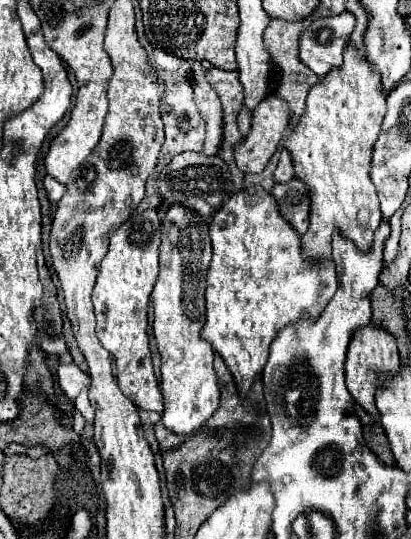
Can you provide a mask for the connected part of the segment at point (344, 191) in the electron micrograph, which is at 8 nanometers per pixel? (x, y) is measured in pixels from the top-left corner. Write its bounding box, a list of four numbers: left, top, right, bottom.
[285,42,385,260]

